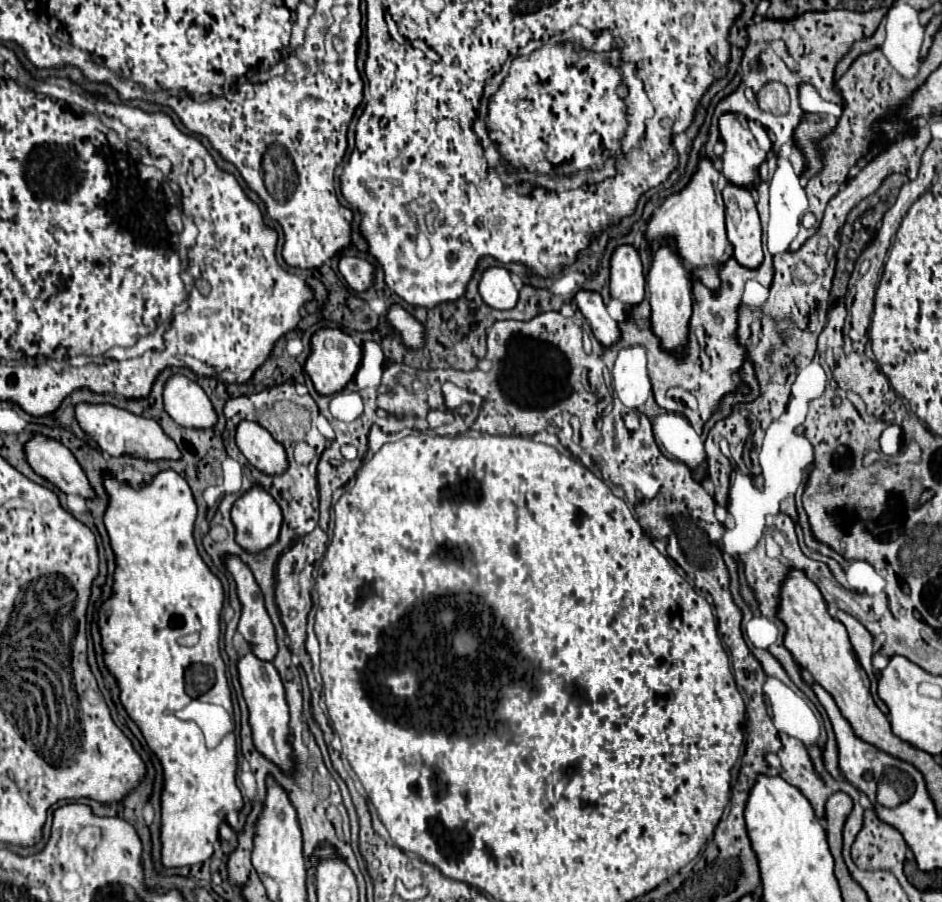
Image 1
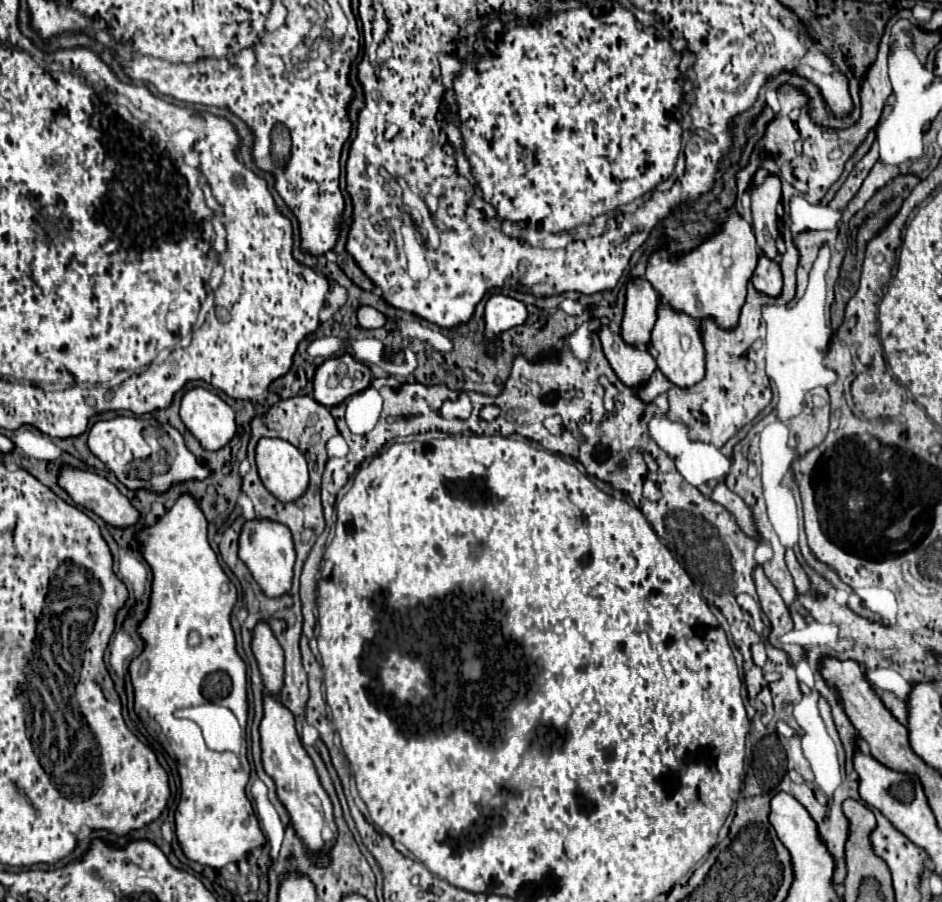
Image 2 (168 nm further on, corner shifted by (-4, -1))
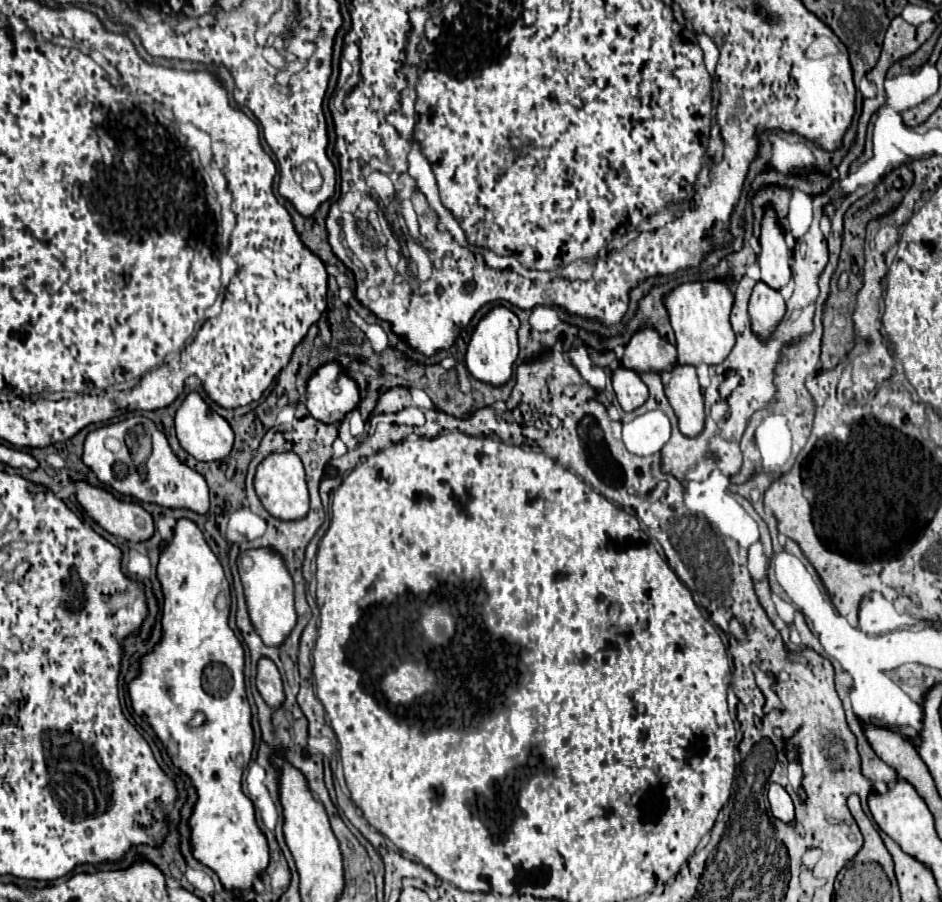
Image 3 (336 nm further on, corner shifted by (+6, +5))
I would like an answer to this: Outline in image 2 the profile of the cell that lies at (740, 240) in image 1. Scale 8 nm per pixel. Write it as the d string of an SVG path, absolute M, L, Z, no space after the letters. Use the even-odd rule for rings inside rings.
M760 254L758 260L758 268L754 272L754 280L752 280L754 288L770 298L778 298L782 294L782 272L780 272L780 264L774 264L774 260L766 260L766 256Z

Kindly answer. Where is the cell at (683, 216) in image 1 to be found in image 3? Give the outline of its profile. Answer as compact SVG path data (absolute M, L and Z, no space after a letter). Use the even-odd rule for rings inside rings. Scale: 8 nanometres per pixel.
M722 276L706 282L678 284L664 296L664 306L670 314L670 324L676 334L678 362L680 364L720 364L734 346L734 330L730 326L730 312L734 306L734 278Z

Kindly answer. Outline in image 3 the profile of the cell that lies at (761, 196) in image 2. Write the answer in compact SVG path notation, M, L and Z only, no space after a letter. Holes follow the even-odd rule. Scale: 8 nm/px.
M772 204L764 206L764 218L760 224L760 254L758 266L762 280L778 290L790 280L790 250L784 240L784 230L778 224L778 216Z

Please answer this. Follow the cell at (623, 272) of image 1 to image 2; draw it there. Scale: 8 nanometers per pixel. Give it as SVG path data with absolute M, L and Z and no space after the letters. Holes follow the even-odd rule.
M634 280L626 290L626 308L622 320L622 338L634 348L648 348L650 334L656 324L660 296L648 280Z

